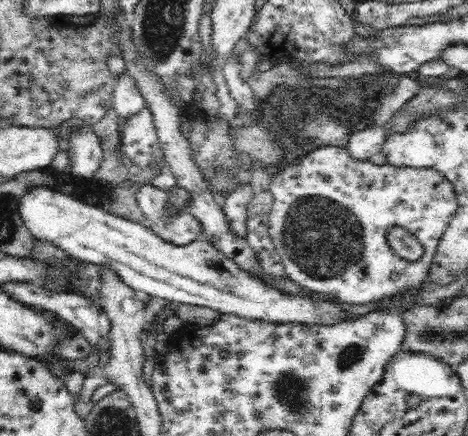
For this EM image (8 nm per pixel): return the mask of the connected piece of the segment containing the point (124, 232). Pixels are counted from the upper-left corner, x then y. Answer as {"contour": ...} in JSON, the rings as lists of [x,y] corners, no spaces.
{"contour":[[[35,186],[35,189],[28,189],[27,193],[21,195],[19,201],[19,212],[21,218],[25,223],[25,226],[30,230],[30,233],[36,238],[42,241],[51,241],[58,249],[63,249],[70,257],[73,257],[81,262],[93,263],[97,265],[106,265],[113,272],[119,274],[119,278],[125,283],[129,288],[132,288],[136,293],[145,297],[157,297],[161,299],[167,299],[167,301],[173,301],[175,304],[188,303],[188,305],[200,305],[205,307],[210,307],[211,309],[219,311],[221,314],[233,314],[235,316],[243,317],[245,319],[255,319],[263,322],[284,324],[284,323],[300,323],[300,324],[317,324],[317,325],[333,325],[341,320],[349,320],[351,318],[343,319],[345,312],[347,312],[347,307],[349,305],[343,305],[338,303],[329,303],[325,299],[311,299],[310,297],[297,296],[295,294],[289,294],[287,292],[279,291],[275,286],[263,282],[263,280],[249,274],[249,272],[241,269],[233,260],[227,258],[223,253],[219,252],[206,238],[203,233],[195,239],[189,245],[174,245],[164,241],[159,235],[156,235],[150,229],[145,228],[141,223],[132,223],[123,219],[121,217],[116,217],[115,214],[111,212],[107,213],[100,206],[92,206],[86,204],[79,200],[74,199],[69,194],[61,193],[57,190],[51,190],[47,186]]]}

